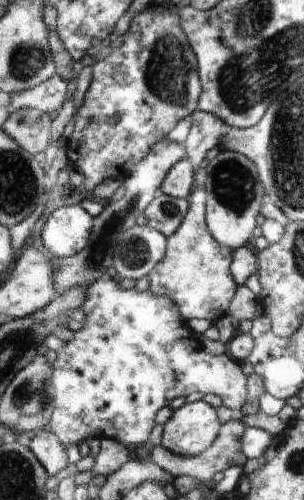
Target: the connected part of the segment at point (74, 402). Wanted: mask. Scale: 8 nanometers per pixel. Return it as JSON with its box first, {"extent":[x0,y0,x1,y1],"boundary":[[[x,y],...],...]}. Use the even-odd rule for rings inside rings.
{"extent":[48,279,247,448],"boundary":[[[98,279],[93,282],[86,290],[86,298],[80,310],[84,312],[84,326],[74,332],[71,339],[64,340],[64,347],[60,350],[58,354],[58,359],[53,365],[53,373],[48,380],[48,390],[51,391],[55,399],[55,413],[52,417],[53,431],[60,437],[60,440],[64,441],[67,448],[79,448],[81,441],[84,438],[113,438],[118,442],[122,443],[125,447],[130,448],[131,446],[142,446],[146,445],[146,440],[150,438],[150,432],[154,428],[154,416],[160,408],[169,406],[168,402],[176,396],[188,396],[193,392],[201,392],[203,395],[211,394],[220,397],[222,400],[222,405],[226,408],[231,408],[232,410],[238,410],[243,407],[243,404],[247,402],[247,376],[239,365],[240,362],[236,361],[234,358],[226,355],[212,355],[208,352],[204,352],[200,348],[198,342],[198,336],[182,322],[182,316],[178,314],[178,308],[180,306],[174,306],[176,302],[174,300],[168,300],[166,296],[154,296],[152,292],[136,292],[136,288],[132,289],[122,289],[118,286],[118,282],[112,282],[112,279],[102,280]]]}

